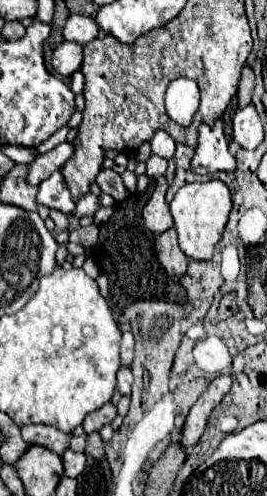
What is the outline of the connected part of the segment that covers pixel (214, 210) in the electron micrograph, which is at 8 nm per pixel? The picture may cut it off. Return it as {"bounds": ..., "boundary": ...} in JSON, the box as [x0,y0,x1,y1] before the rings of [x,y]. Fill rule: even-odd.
{"bounds":[170,179,232,261],"boundary":[[[214,179],[206,183],[184,185],[170,201],[170,213],[174,217],[174,229],[178,233],[180,249],[190,259],[196,259],[196,261],[212,259],[214,245],[222,237],[230,209],[232,209],[232,195],[230,195],[230,189],[222,181]]]}

